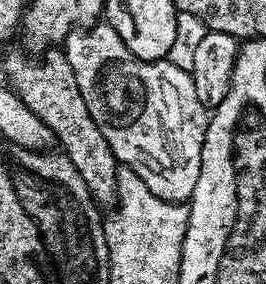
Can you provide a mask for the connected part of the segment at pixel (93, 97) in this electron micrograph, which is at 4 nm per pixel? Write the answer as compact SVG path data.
M105 22L95 23L85 30L71 32L64 41L64 51L68 62L72 66L72 74L76 74L76 86L80 86L80 94L84 94L84 102L88 105L88 114L92 114L96 126L100 126L100 134L104 134L108 146L112 146L112 154L118 160L119 165L136 170L136 174L140 174L140 182L144 182L144 186L148 186L148 190L152 190L152 194L156 194L161 200L189 201L196 190L196 178L200 178L200 162L202 161L202 151L204 150L206 127L210 124L208 109L200 102L200 98L196 94L194 80L189 72L180 70L180 66L170 63L169 59L138 60L128 50L128 46L124 46L120 34L116 34L114 27Z

